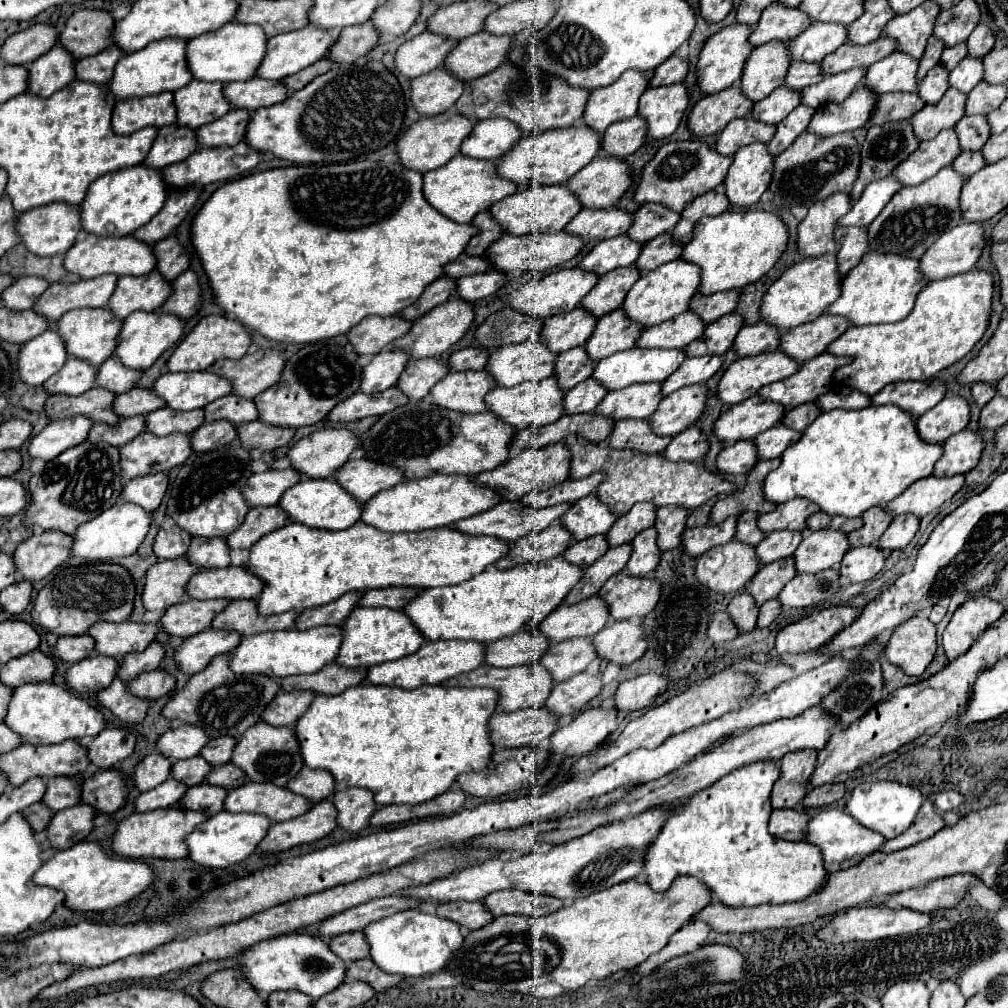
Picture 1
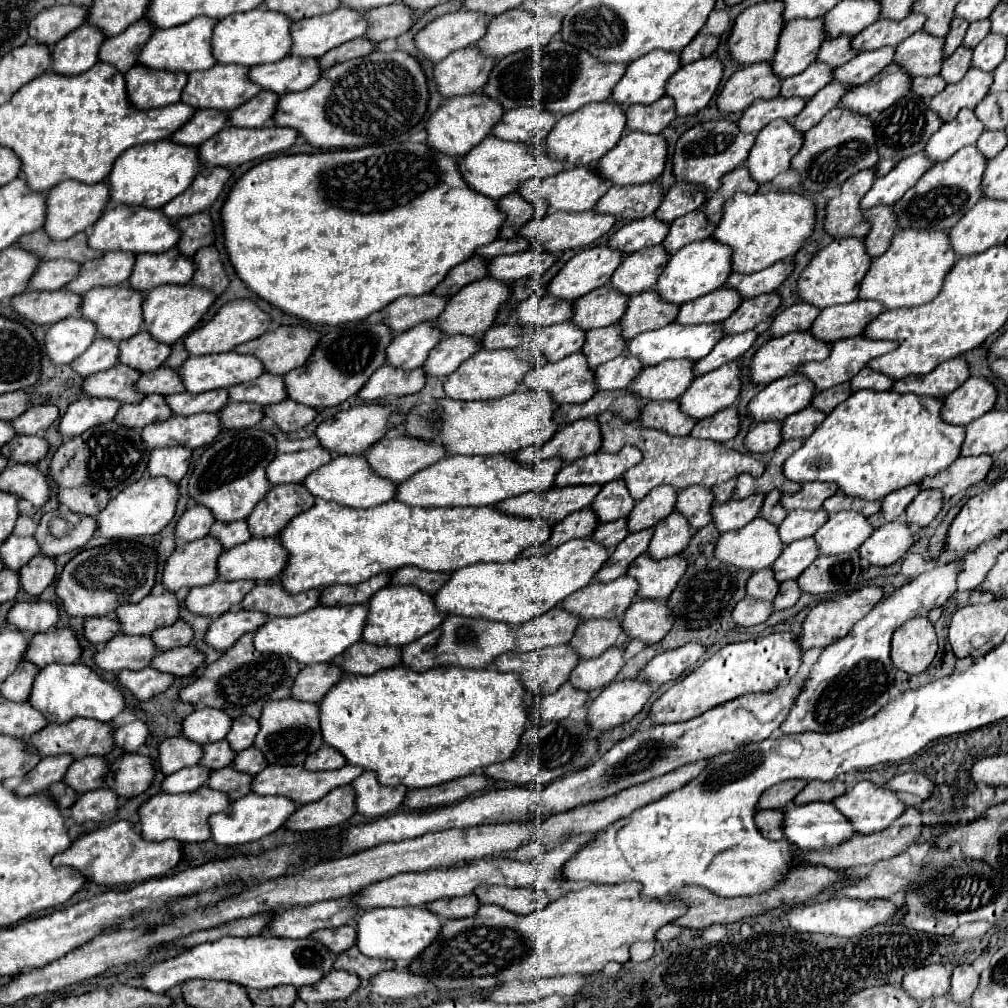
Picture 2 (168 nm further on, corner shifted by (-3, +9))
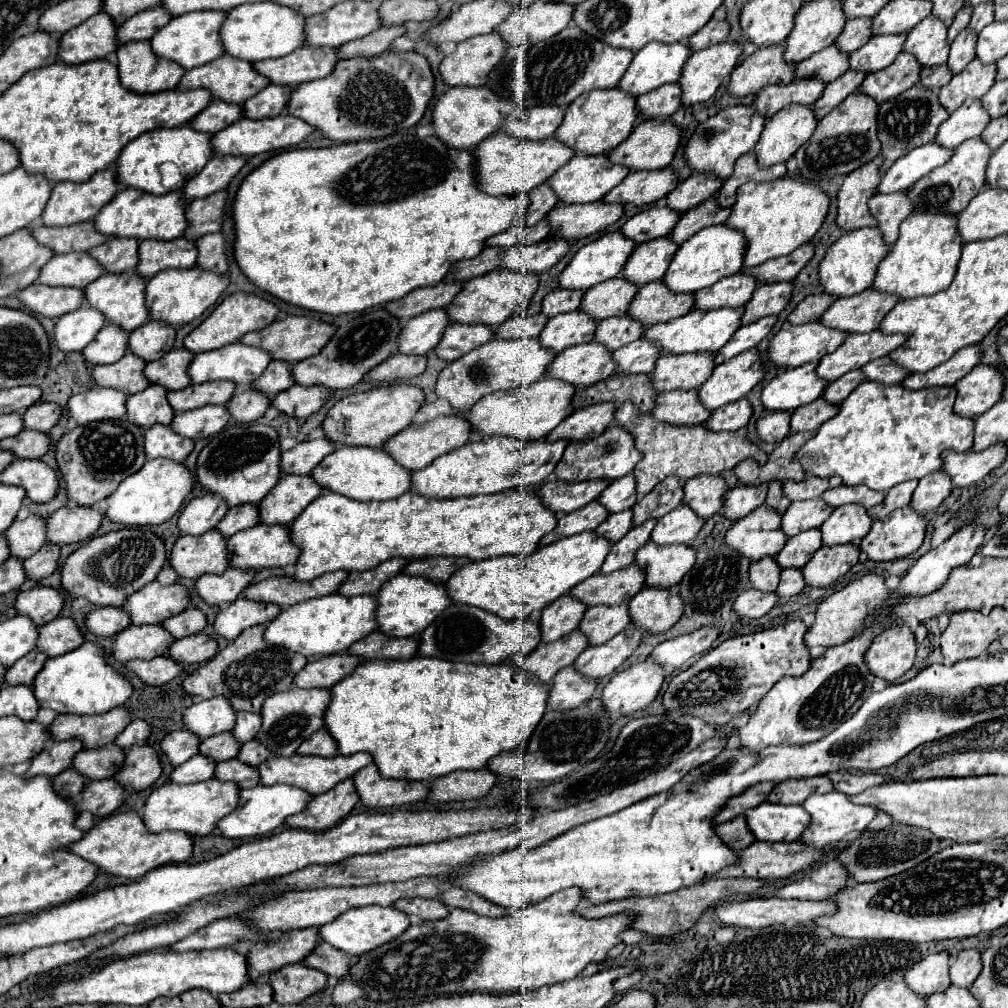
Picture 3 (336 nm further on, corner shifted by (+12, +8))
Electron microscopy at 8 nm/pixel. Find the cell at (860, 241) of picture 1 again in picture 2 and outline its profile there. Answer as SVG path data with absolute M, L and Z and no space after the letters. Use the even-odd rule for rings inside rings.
M875 206L863 212L865 220L871 226L871 232L863 238L867 254L871 258L883 254L895 234L895 216L891 214L891 206Z

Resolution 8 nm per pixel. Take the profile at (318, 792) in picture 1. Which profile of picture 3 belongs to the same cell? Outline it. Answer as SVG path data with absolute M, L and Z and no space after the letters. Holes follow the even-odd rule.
M322 727L314 735L310 735L300 747L300 755L322 755L322 757L334 757L338 753L336 741L332 741L332 735Z

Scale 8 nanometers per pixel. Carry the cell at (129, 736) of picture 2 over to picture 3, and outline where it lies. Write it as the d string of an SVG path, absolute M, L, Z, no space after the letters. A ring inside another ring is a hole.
M134 719L118 737L116 737L116 745L124 747L124 749L130 749L132 745L140 745L144 743L152 733L152 727L150 723L142 721L142 719Z

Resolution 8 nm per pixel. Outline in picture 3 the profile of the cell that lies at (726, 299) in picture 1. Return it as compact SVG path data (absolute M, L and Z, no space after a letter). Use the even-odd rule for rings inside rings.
M806 243L792 251L790 255L770 259L758 267L742 269L744 273L754 275L760 283L776 283L776 281L792 281L814 257L814 245Z

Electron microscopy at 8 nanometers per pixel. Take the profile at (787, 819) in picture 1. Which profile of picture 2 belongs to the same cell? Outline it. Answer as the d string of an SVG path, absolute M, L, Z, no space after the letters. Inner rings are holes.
M759 810L759 814L755 816L755 822L759 824L759 830L763 832L763 836L771 838L771 840L781 840L783 838L783 810Z

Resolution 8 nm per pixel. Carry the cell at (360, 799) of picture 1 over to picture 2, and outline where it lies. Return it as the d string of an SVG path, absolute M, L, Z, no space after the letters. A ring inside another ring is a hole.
M363 772L353 782L355 788L355 810L365 816L383 816L393 812L405 798L407 788L381 786L375 772Z

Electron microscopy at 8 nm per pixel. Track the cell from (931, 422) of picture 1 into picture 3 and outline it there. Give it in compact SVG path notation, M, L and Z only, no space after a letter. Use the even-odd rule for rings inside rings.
M978 365L956 383L956 413L976 417L986 413L1004 391L1004 375L996 365Z

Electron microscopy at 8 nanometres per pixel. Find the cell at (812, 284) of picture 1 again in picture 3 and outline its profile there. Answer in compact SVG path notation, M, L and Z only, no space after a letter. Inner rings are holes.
M864 227L856 231L844 233L828 251L820 265L820 289L836 295L836 297L850 297L862 293L872 287L880 261L890 253L890 245L882 239L878 227Z

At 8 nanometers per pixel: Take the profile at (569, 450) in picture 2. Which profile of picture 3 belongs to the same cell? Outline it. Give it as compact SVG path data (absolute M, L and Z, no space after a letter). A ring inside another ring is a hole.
M596 403L584 409L576 409L546 439L580 441L580 439L596 437L614 421L614 411L616 411L616 403Z

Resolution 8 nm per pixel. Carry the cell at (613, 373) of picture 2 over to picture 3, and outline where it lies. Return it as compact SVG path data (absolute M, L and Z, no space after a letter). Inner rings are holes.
M646 337L614 351L614 361L618 363L618 371L622 373L650 373L654 371L658 357L660 347Z

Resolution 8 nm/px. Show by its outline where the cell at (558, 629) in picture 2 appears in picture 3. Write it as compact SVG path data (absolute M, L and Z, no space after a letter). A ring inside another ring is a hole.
M562 595L560 599L556 599L556 603L550 603L542 611L542 621L540 621L542 641L550 643L578 629L586 609L588 607L572 595Z

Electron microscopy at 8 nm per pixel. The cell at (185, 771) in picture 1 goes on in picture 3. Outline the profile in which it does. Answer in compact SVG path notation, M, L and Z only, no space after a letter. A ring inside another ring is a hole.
M224 731L220 735L212 735L202 741L200 753L206 757L212 757L214 761L228 761L238 755L242 743L236 741L232 731Z

